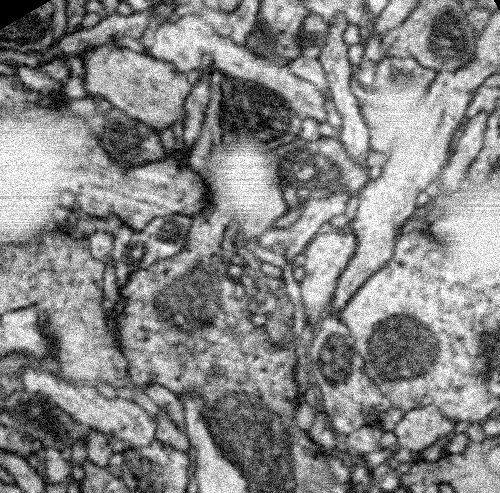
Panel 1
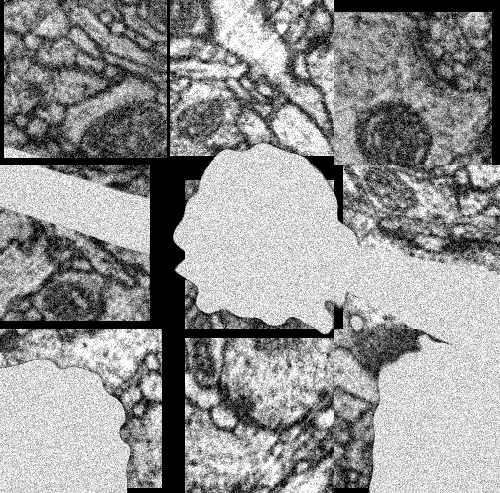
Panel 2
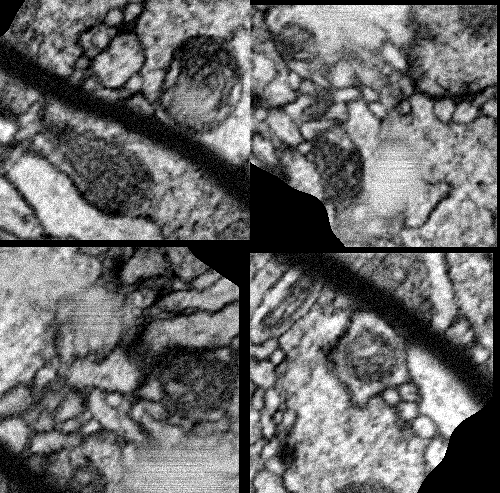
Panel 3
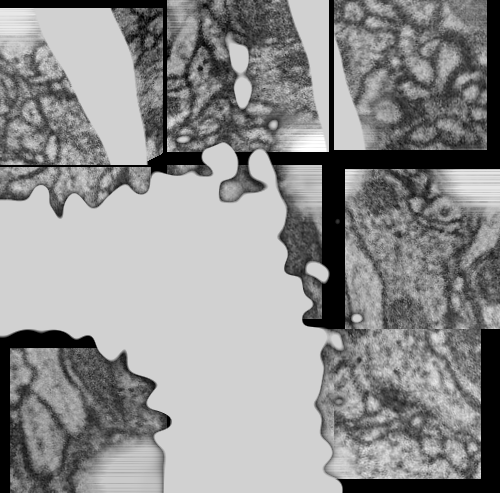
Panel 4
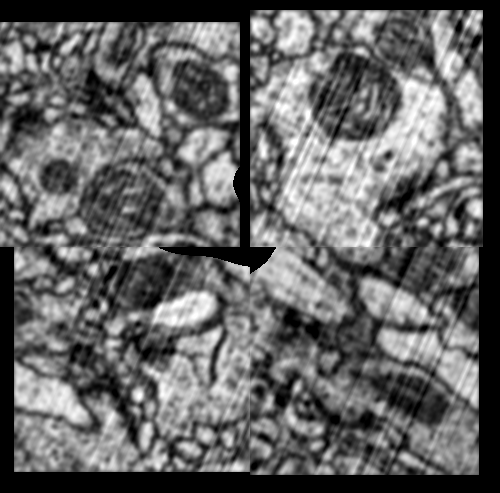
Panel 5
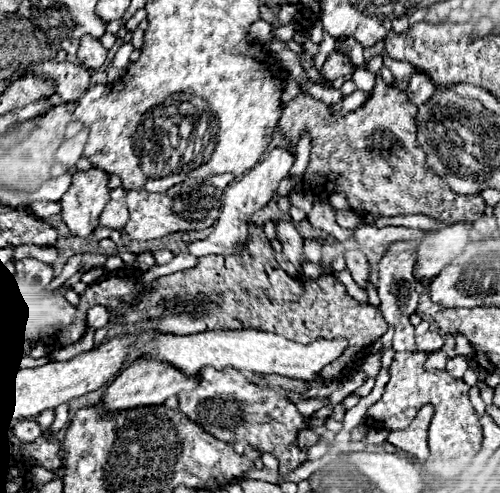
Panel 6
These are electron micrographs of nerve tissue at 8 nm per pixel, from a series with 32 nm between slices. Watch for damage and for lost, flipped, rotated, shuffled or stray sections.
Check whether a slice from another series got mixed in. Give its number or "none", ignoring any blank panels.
none

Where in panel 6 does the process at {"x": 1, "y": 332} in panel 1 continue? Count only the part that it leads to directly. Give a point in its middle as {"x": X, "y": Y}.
{"x": 414, "y": 439}

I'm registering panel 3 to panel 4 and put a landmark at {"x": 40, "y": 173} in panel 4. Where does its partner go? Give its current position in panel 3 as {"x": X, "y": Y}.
{"x": 438, "y": 201}

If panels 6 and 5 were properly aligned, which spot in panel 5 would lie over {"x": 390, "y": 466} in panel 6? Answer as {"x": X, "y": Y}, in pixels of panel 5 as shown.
{"x": 187, "y": 316}

